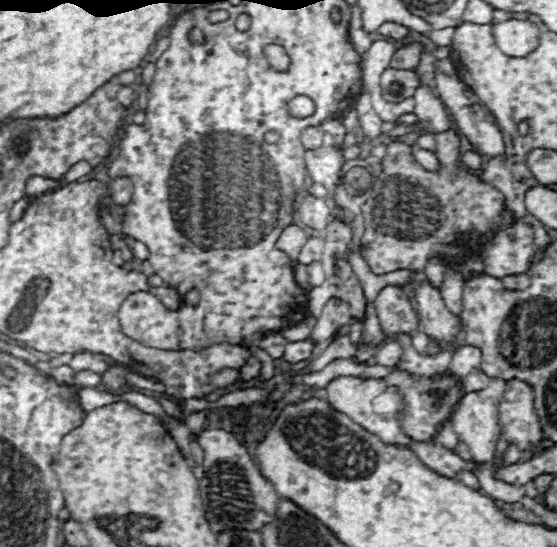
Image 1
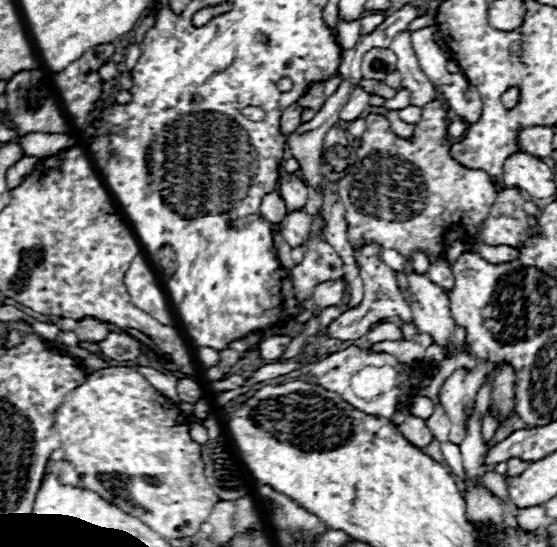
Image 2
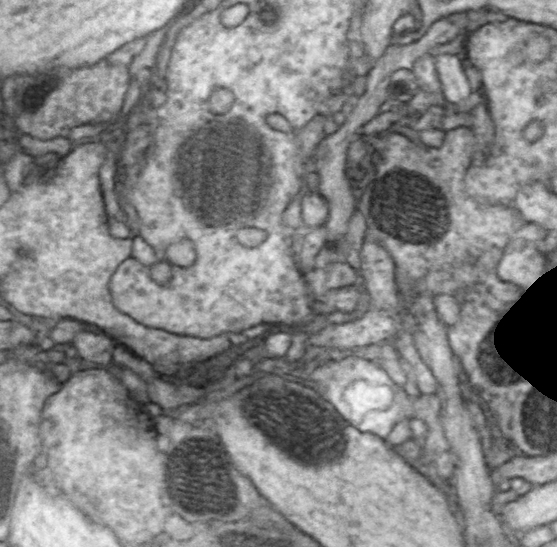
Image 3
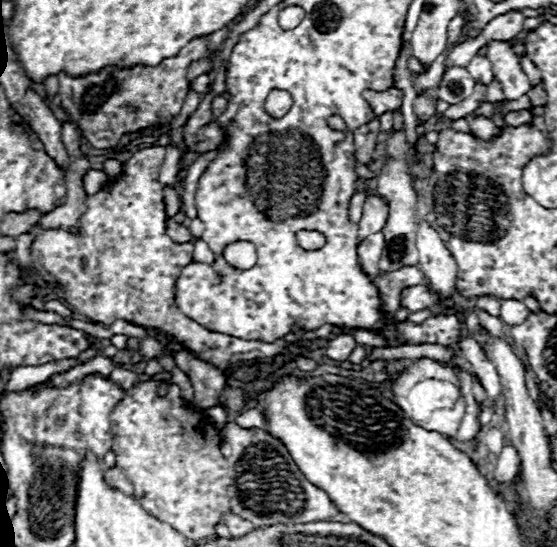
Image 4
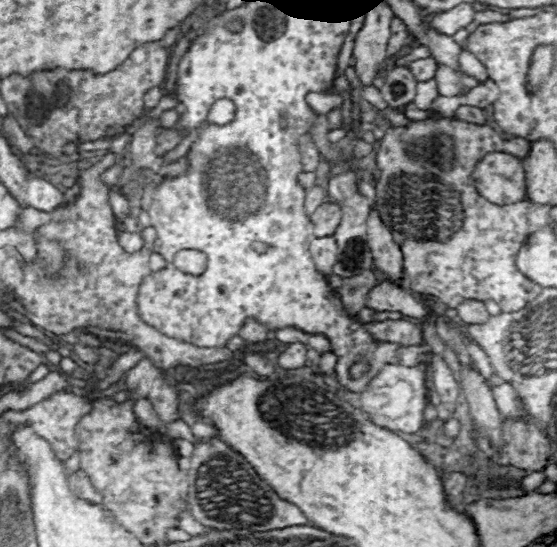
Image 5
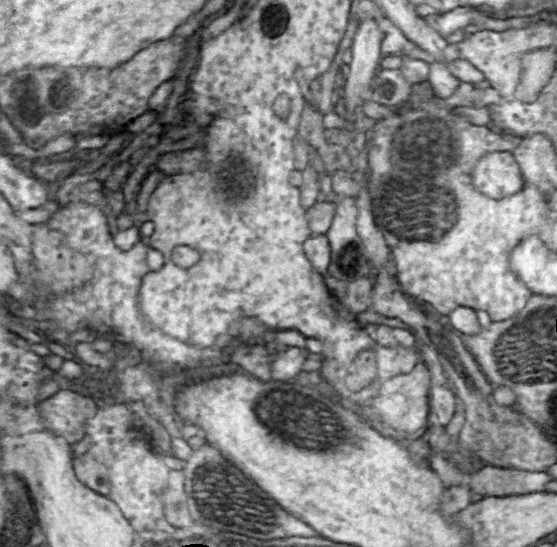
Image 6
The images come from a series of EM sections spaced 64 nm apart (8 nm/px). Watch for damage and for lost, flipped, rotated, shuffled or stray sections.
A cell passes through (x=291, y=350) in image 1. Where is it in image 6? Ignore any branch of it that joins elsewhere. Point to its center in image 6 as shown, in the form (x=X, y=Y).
(x=288, y=366)

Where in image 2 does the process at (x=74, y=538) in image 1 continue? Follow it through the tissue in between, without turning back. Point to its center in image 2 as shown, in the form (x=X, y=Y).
(x=65, y=471)

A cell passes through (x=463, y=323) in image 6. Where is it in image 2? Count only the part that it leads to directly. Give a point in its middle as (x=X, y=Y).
(x=439, y=272)

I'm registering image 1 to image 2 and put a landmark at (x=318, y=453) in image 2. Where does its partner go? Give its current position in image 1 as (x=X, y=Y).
(x=340, y=479)

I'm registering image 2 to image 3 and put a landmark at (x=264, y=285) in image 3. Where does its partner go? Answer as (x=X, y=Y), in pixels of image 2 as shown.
(x=251, y=287)

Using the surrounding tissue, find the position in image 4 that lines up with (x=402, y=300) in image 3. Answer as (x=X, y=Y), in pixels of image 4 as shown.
(x=466, y=298)

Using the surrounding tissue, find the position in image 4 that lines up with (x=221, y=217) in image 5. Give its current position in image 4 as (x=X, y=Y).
(x=269, y=209)

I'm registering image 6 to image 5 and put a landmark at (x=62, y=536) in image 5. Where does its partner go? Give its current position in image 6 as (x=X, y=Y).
(x=70, y=524)

